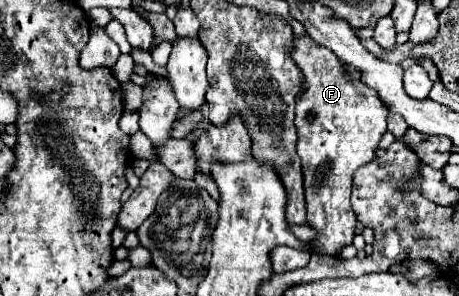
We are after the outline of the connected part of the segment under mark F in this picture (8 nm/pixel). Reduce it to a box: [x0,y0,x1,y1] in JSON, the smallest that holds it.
[293,37,387,255]

